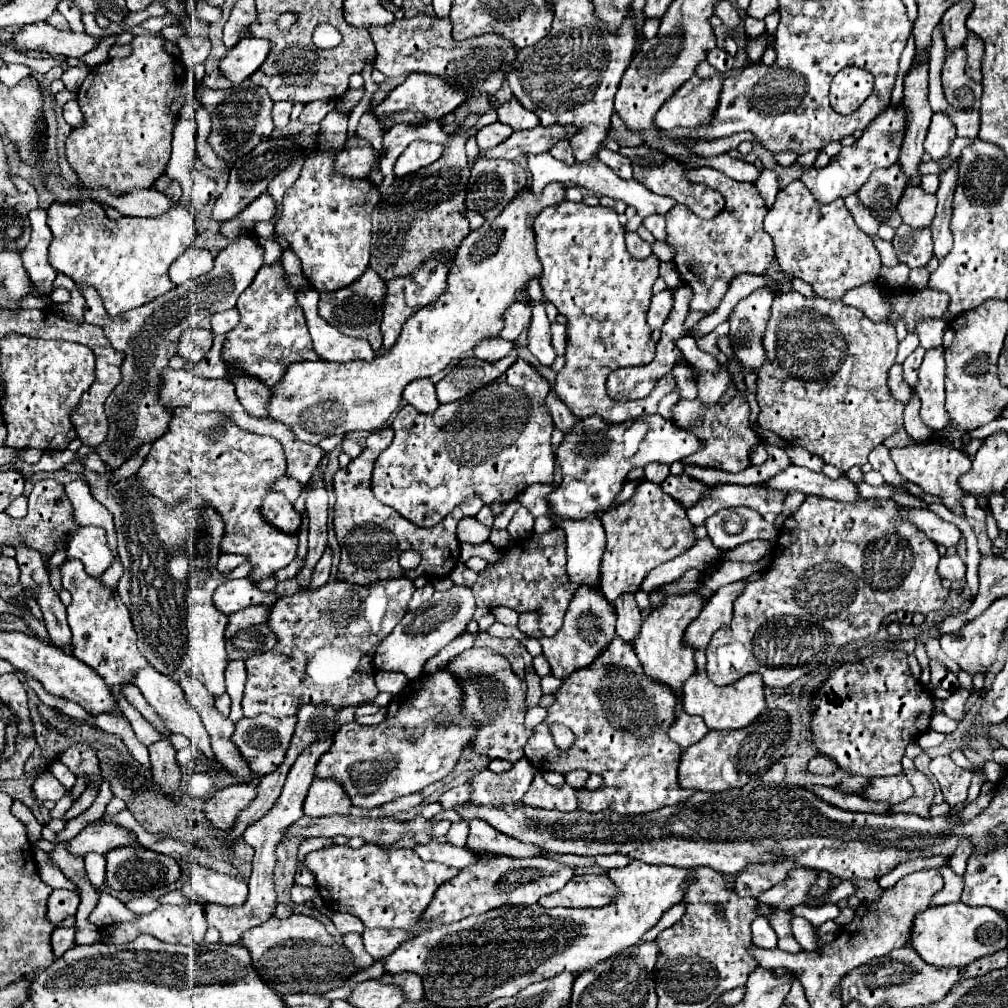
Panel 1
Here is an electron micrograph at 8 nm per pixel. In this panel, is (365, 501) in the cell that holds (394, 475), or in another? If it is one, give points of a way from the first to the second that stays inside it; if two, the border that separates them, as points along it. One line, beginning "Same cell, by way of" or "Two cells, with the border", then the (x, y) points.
Two cells, with the border (394, 436), (391, 445), (384, 452), (381, 452), (381, 455), (377, 458), (372, 471), (370, 487), (377, 500), (394, 508), (401, 516), (407, 518)

